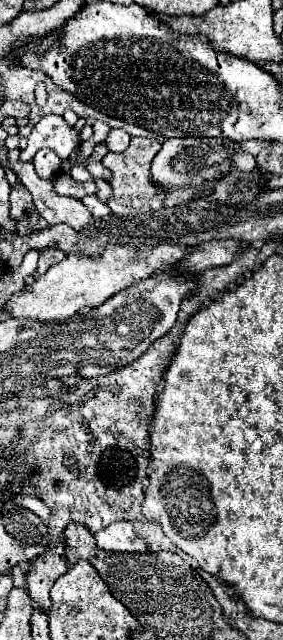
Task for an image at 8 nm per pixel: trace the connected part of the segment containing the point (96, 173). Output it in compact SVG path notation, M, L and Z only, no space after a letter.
M88 158L86 162L84 162L84 168L94 176L94 178L102 178L102 180L112 180L112 174L110 174L110 170L108 168L104 168L102 166L102 162L96 162L96 160L92 160L92 158Z

